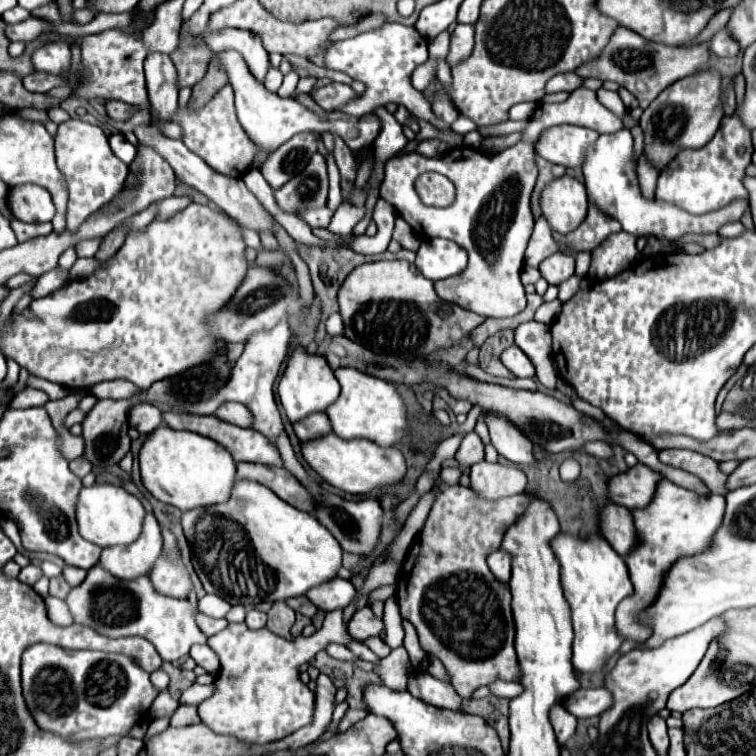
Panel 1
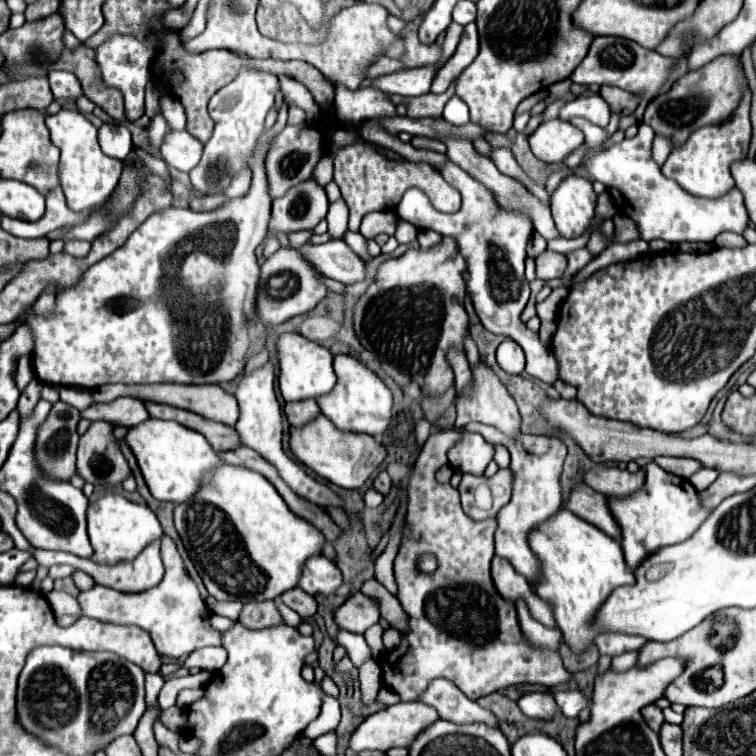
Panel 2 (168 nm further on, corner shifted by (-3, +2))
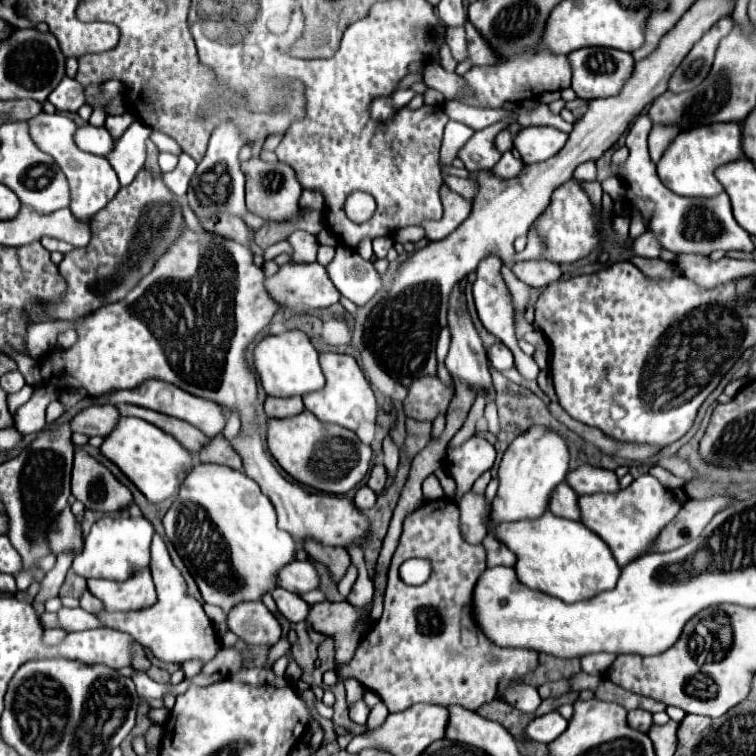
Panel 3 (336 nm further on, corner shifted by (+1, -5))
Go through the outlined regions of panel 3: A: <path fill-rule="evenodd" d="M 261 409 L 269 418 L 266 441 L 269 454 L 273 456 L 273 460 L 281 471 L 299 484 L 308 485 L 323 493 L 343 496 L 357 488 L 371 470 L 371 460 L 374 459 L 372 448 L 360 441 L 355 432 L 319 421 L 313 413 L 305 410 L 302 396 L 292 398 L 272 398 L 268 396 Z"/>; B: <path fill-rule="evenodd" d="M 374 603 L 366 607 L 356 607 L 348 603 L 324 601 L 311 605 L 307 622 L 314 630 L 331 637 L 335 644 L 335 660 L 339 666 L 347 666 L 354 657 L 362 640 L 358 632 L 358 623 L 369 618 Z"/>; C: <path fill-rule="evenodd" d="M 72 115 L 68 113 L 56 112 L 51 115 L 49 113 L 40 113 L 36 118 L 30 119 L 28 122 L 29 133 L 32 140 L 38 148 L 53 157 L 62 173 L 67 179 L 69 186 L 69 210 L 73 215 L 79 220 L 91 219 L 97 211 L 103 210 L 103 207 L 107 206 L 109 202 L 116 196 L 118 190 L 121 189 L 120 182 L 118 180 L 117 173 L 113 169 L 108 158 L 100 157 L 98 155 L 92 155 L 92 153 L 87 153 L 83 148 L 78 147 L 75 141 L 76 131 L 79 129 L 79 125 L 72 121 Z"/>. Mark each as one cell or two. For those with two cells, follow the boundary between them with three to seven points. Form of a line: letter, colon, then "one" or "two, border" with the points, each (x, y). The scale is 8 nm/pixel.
A: two, border (304, 410), (293, 417), (269, 418)
B: one
C: one

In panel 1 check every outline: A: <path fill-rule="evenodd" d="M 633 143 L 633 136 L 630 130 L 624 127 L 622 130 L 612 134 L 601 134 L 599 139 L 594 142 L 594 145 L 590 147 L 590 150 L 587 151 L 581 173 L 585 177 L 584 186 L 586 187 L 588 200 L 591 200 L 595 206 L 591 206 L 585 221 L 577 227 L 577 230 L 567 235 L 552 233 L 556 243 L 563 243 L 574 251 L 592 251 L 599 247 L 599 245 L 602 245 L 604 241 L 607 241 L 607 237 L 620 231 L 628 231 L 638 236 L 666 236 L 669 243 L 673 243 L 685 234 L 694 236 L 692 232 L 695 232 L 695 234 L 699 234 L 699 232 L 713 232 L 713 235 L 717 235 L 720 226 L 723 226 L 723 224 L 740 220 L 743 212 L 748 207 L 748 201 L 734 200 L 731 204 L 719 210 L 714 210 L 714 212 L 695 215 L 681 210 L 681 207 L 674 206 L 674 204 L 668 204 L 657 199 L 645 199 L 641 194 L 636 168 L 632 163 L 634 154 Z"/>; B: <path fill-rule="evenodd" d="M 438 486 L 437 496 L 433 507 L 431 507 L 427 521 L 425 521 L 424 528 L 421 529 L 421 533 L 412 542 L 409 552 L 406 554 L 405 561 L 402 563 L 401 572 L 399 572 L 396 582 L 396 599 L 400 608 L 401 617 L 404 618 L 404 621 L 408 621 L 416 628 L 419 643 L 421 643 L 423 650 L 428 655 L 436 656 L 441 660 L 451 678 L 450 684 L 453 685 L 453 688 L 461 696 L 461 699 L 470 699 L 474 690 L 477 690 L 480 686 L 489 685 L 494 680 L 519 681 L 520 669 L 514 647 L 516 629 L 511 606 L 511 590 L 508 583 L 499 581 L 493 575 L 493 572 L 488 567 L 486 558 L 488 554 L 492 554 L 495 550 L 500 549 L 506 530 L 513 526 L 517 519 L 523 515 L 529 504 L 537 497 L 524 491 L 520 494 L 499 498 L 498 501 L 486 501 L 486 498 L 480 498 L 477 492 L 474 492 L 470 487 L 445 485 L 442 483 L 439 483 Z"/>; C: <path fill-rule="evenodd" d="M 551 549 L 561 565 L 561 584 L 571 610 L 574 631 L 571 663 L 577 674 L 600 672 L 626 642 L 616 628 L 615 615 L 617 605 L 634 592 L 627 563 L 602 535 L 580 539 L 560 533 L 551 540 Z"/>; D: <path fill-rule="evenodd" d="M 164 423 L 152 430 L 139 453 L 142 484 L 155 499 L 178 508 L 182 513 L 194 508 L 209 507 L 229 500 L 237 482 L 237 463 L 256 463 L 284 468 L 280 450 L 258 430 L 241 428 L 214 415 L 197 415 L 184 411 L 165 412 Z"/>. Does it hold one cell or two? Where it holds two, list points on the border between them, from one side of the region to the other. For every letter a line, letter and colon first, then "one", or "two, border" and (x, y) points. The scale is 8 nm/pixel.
A: two, border (594, 206), (612, 217), (621, 226), (622, 230)
B: one
C: one
D: two, border (164, 423), (175, 429), (195, 431), (210, 437), (220, 443), (236, 463)

